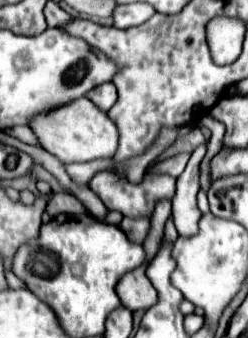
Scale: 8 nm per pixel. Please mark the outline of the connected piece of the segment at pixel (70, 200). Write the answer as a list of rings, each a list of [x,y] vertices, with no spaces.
[[[55,193],[51,197],[51,201],[47,203],[45,209],[51,217],[59,215],[59,213],[69,213],[69,215],[79,215],[79,213],[87,213],[87,209],[83,207],[81,201],[75,201],[73,195],[65,195],[65,193]]]

